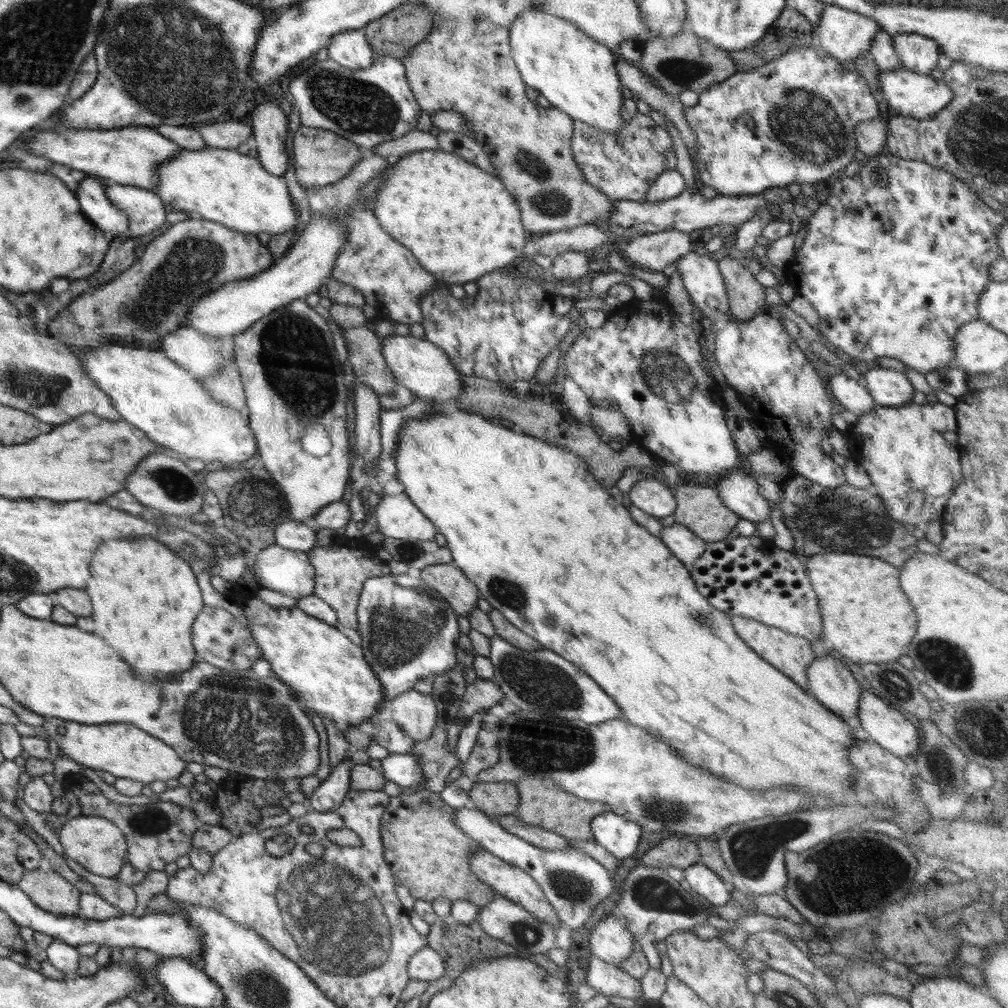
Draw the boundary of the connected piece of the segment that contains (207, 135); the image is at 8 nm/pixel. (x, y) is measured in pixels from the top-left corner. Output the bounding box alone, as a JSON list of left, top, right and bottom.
[198,121,253,149]

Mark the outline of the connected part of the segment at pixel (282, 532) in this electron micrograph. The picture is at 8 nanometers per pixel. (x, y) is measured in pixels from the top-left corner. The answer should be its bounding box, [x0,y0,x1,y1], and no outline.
[274,520,318,552]

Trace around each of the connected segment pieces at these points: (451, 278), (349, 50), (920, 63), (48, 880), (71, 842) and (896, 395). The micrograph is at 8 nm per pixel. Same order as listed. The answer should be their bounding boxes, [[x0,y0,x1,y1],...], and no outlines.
[[373,150,531,284],[327,28,376,70],[892,33,941,75],[16,869,82,916],[57,815,128,879],[864,366,914,406]]

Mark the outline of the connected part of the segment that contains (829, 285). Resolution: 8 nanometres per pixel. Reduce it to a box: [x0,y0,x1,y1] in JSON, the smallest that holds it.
[784,151,1007,372]

